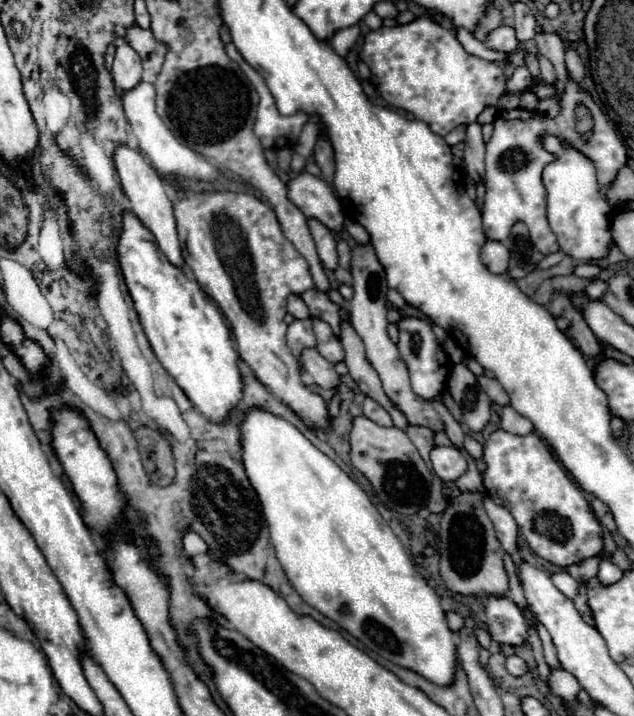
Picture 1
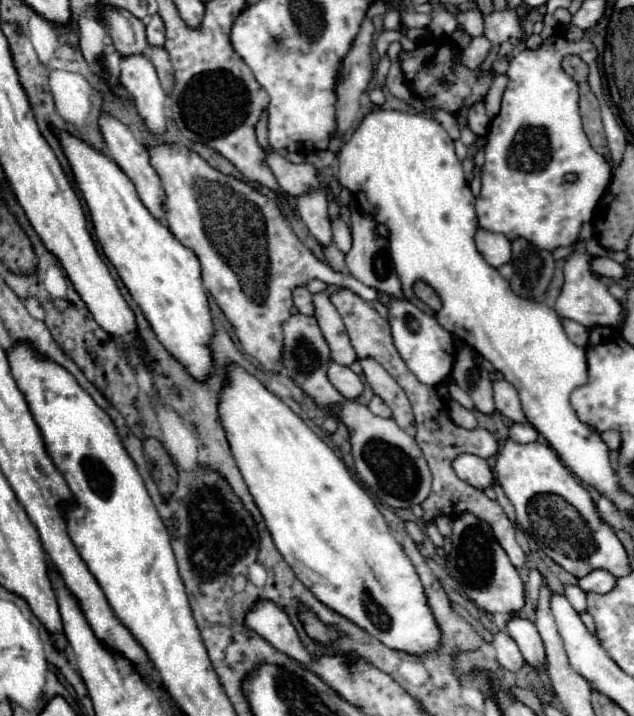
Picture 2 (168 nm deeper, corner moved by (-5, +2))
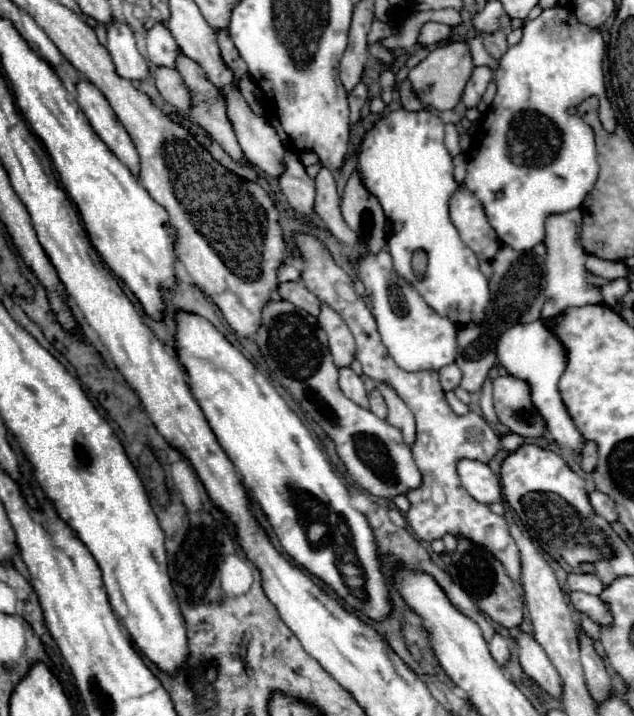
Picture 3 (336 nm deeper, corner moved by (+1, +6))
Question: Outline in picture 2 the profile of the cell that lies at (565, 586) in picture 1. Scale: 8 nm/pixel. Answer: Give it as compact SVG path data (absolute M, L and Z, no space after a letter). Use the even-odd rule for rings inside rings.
M568 584L568 586L564 586L564 594L566 594L566 598L570 600L570 604L574 606L576 612L584 612L586 610L586 592L580 590L580 586Z

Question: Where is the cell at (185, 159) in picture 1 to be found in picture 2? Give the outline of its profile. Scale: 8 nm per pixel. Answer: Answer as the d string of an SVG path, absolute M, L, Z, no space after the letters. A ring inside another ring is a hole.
M146 56L122 58L120 86L134 100L136 112L144 120L146 128L152 134L164 134L168 130L168 120L164 114L166 94L152 62Z

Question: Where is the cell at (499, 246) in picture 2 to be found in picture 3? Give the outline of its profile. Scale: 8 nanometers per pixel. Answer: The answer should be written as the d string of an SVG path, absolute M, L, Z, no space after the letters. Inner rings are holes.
M460 184L450 198L450 220L456 226L462 242L478 258L492 260L496 256L500 248L496 232L488 224L486 212L482 210L478 198L474 198L474 194L470 194L464 184Z

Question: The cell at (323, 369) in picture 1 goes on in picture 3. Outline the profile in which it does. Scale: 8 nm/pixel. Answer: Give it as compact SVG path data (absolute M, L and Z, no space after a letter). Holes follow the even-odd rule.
M340 368L340 388L354 404L368 408L368 396L364 390L364 382L360 376L354 374L352 368Z

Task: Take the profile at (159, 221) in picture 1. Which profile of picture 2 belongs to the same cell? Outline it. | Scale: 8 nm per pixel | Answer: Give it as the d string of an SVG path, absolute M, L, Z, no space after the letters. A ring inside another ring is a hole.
M102 114L100 118L100 128L102 128L102 136L104 136L104 154L108 158L112 158L122 170L124 174L132 180L132 184L136 186L136 192L138 192L138 198L142 200L142 204L148 208L148 212L156 218L156 220L164 220L164 188L160 186L160 178L154 170L154 166L150 164L150 154L148 150L136 142L136 138L132 136L132 132L116 118L108 116L108 114Z

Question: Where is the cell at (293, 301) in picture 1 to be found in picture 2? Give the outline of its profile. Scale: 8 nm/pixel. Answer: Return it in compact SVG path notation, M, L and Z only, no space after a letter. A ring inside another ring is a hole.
M296 288L294 290L294 306L298 308L300 314L312 316L314 314L314 304L312 304L312 294L306 288Z

